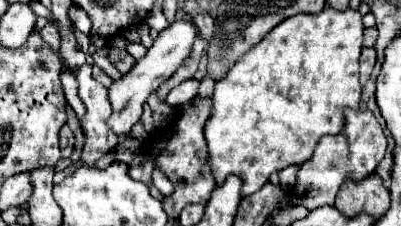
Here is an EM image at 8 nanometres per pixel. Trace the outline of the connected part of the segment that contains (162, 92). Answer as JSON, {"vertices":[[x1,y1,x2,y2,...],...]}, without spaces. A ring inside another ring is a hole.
{"vertices":[[199,38,197,42,195,42,195,46,193,46,193,52,185,58,185,62,177,68,177,72,163,84,163,86,159,86,157,88,157,94,159,94,159,98,161,100,165,100,165,96,169,94,169,90,171,88,175,88,177,84,181,84,183,80,187,80,187,78,193,78,193,74,197,72,197,64,199,64,199,58,201,58,201,54,203,54,203,50,205,50,205,40,203,38]]}

